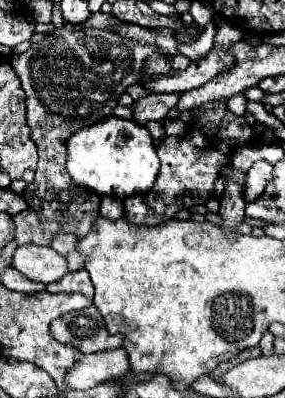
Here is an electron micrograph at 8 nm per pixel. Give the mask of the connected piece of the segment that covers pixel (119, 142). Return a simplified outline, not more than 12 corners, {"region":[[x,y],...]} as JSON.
{"region":[[109,116],[65,140],[65,170],[99,196],[149,192],[145,126]]}

